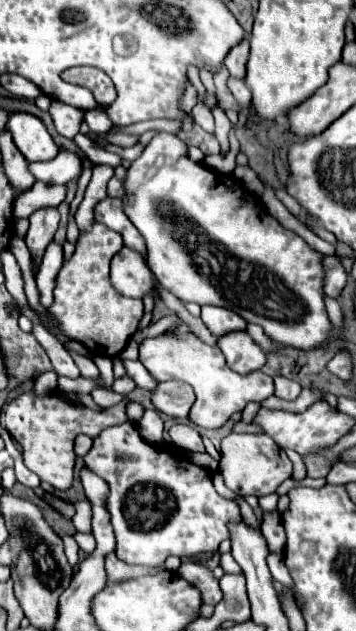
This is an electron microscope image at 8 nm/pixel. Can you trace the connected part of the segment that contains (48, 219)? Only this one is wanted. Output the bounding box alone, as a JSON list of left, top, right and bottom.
[26,208,60,266]

